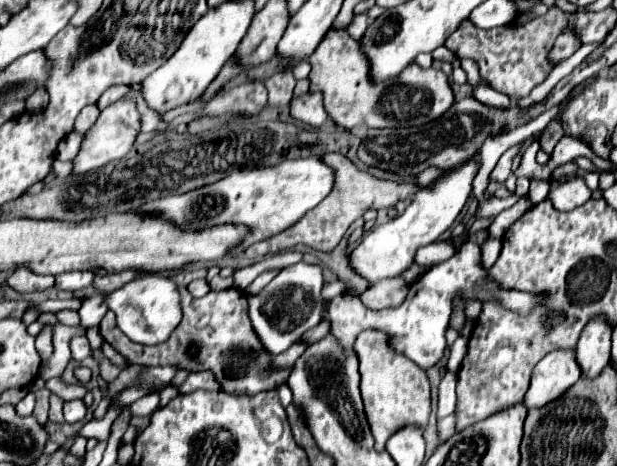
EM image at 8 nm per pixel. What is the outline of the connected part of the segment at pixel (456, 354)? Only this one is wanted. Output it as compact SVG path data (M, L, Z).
M466 319L465 326L459 334L461 336L450 347L450 355L447 363L448 371L459 371L460 363L466 355L467 342L469 341L470 334L473 331L473 323Z

